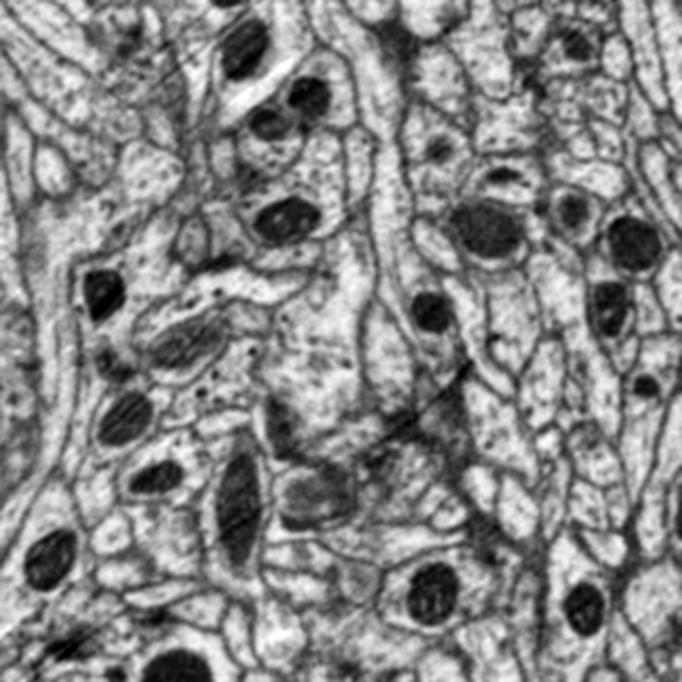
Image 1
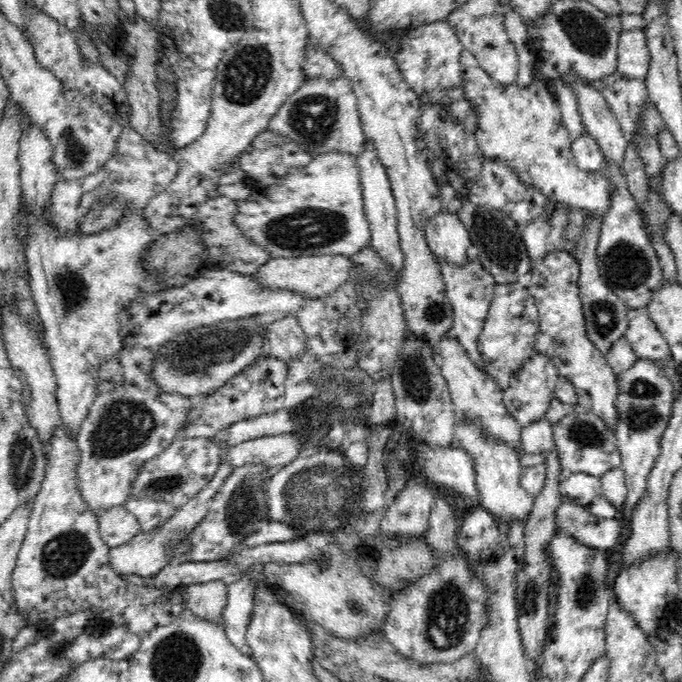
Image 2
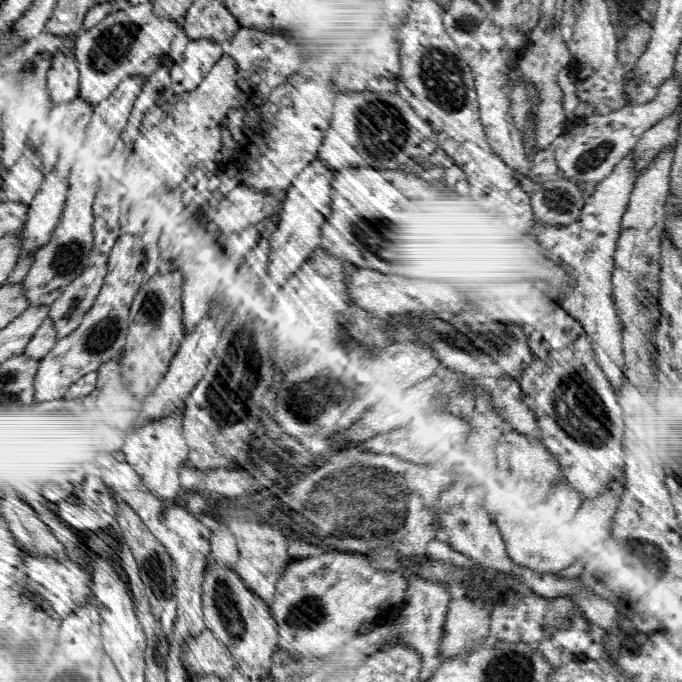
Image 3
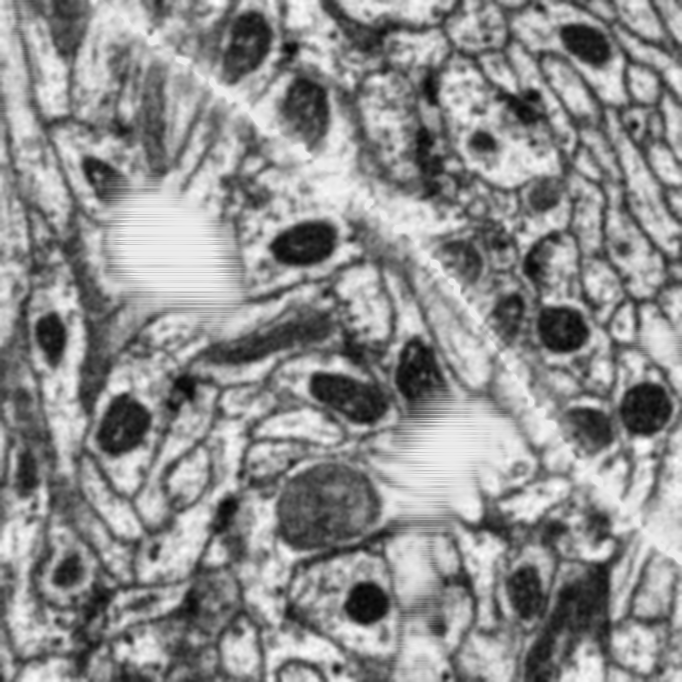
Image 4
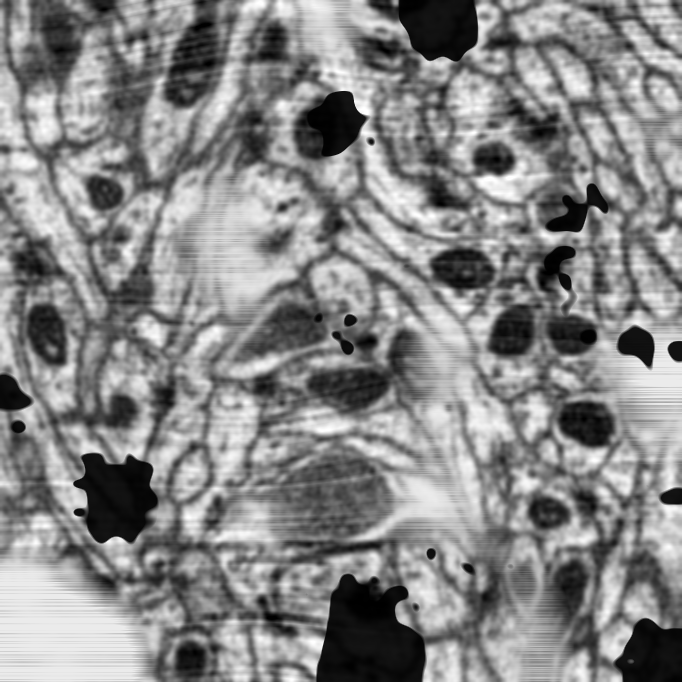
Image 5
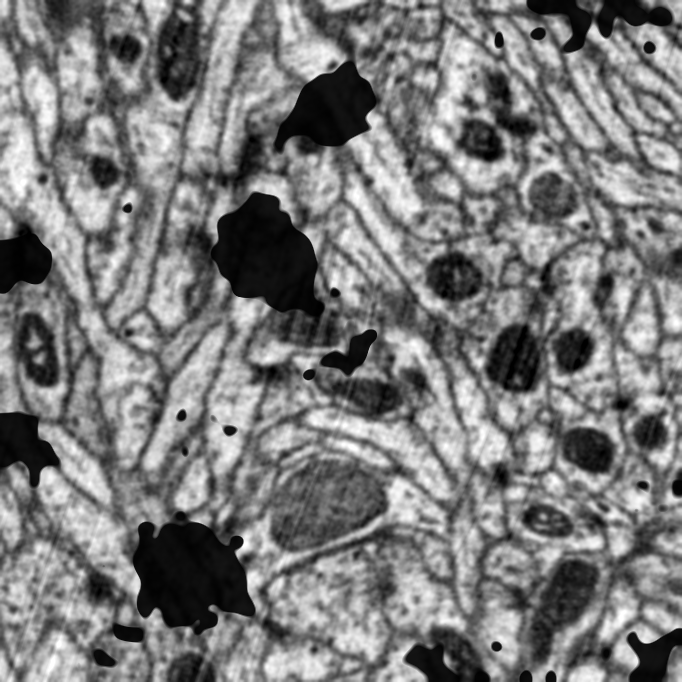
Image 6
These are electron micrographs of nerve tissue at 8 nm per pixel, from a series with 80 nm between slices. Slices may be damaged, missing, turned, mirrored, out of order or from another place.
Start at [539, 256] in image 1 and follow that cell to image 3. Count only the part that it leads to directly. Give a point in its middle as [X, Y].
[99, 336]

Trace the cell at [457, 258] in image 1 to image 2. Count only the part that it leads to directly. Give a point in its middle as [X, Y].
[446, 236]

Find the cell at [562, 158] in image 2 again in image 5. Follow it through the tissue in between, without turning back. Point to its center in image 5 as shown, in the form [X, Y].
[508, 161]

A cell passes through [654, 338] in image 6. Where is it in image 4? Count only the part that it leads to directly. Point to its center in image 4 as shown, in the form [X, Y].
[623, 327]

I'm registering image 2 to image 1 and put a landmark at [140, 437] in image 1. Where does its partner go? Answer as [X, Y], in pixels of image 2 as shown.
[140, 448]

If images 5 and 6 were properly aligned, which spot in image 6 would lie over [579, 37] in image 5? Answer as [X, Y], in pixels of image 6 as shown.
[562, 37]

